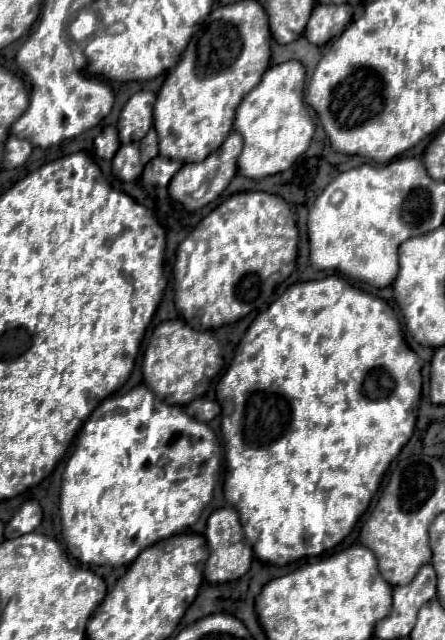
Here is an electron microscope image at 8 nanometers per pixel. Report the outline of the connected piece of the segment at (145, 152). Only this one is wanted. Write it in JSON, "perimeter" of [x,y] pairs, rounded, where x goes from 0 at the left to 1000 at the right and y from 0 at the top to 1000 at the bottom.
{"perimeter":[[[339,200],[339,206],[330,206],[330,213],[315,220],[315,245],[321,256],[330,256],[348,244],[353,244],[353,209]]]}

